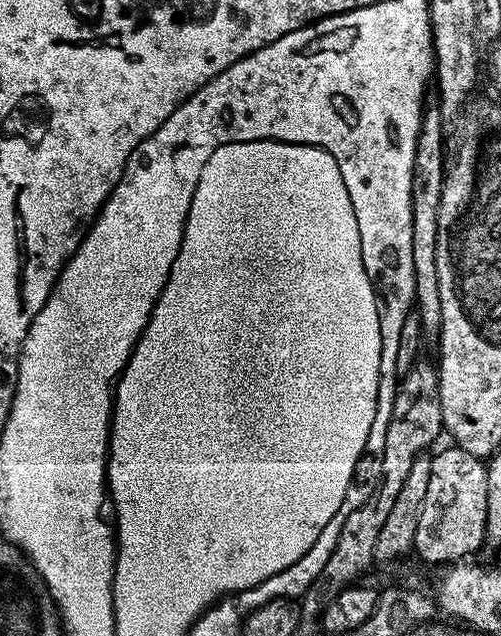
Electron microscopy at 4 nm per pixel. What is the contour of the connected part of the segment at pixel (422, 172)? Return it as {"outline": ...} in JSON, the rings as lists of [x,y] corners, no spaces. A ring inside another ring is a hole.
{"outline":[[[431,105],[424,110],[421,129],[417,137],[417,153],[413,157],[413,277],[415,278],[414,314],[419,316],[419,325],[427,337],[438,336],[443,328],[441,317],[441,285],[437,281],[437,213],[441,205],[441,189],[443,188],[443,172],[445,158],[443,159],[443,118],[438,106]]]}

